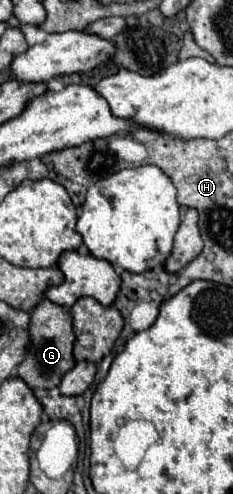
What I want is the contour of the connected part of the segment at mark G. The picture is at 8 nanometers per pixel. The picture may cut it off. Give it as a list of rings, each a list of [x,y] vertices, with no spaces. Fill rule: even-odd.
[[[42,300],[32,312],[32,322],[30,322],[30,346],[24,362],[18,366],[18,376],[32,388],[54,388],[60,384],[62,376],[74,368],[76,360],[72,356],[72,346],[74,346],[74,332],[72,332],[72,316],[70,312],[54,304],[50,300]]]

